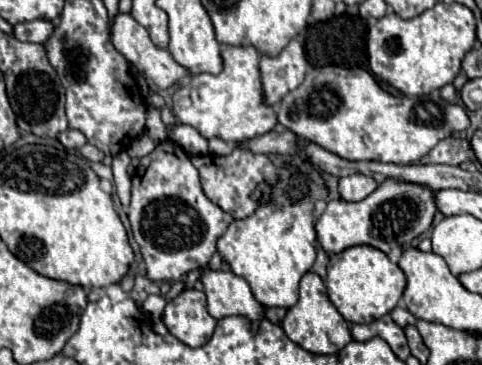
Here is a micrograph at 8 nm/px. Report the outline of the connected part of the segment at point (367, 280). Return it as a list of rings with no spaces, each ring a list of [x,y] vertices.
[[[353,246],[331,256],[325,284],[329,300],[349,324],[369,324],[397,306],[405,290],[405,274],[385,252],[373,246]]]

